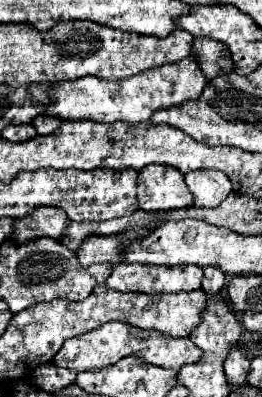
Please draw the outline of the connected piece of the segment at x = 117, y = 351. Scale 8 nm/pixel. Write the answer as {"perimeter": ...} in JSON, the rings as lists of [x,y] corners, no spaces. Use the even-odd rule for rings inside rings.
{"perimeter":[[[111,321],[111,323],[105,323],[105,325],[89,331],[89,333],[67,339],[63,343],[63,347],[59,349],[59,353],[53,357],[53,363],[57,367],[85,371],[85,369],[113,365],[125,355],[137,355],[153,365],[171,367],[171,369],[179,371],[179,367],[185,363],[197,363],[203,353],[197,345],[193,345],[193,341],[189,337],[179,337],[179,339],[177,337],[163,337],[163,333],[157,333],[155,329],[137,329],[133,325]]]}

